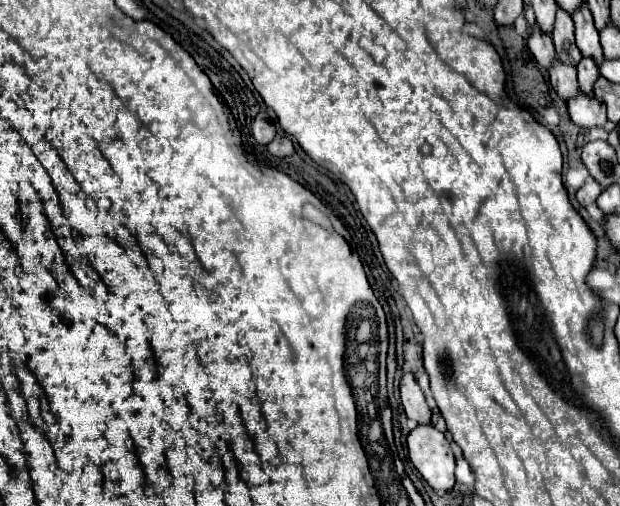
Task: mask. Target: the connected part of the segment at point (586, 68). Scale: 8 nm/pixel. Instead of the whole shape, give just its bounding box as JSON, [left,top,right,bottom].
[578,59,598,95]

